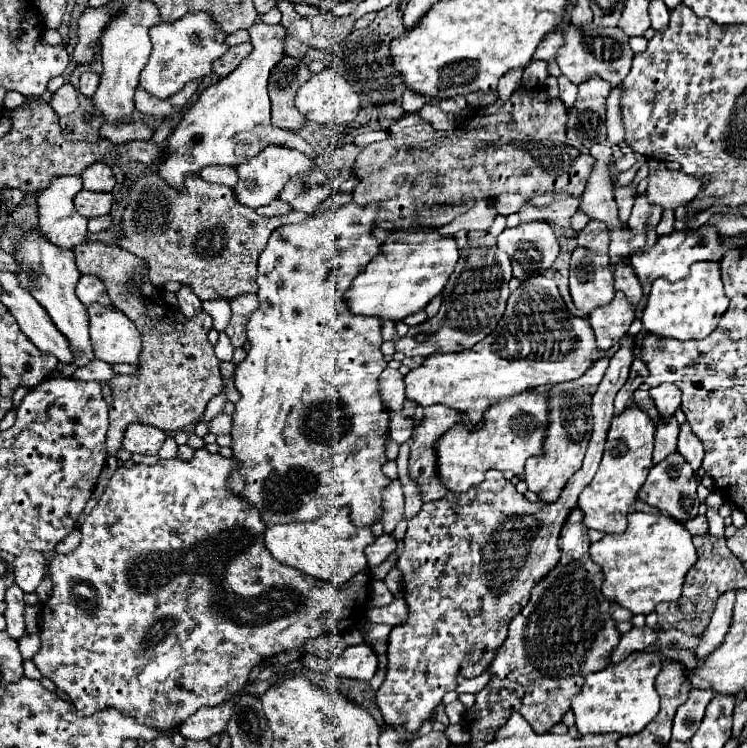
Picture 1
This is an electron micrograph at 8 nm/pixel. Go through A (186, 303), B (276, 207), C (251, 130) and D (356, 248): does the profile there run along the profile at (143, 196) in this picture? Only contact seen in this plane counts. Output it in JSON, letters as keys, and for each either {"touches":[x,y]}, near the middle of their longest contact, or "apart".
{"A":{"touches":[193,291]},"B":{"touches":[271,216]},"C":{"touches":[171,184]},"D":{"touches":[266,245]}}

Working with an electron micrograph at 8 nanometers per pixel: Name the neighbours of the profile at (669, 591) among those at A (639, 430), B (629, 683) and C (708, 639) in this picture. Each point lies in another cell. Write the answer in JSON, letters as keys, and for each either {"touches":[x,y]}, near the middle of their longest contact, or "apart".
{"A":{"touches":[623,530]},"B":"apart","C":"apart"}

